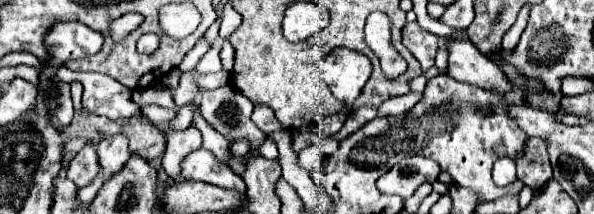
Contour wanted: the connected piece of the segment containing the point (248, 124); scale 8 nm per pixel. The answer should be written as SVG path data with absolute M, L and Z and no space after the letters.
M233 84L201 94L201 116L227 138L249 138L251 152L257 152L257 146L263 142L263 132L253 124L251 112L253 104Z

